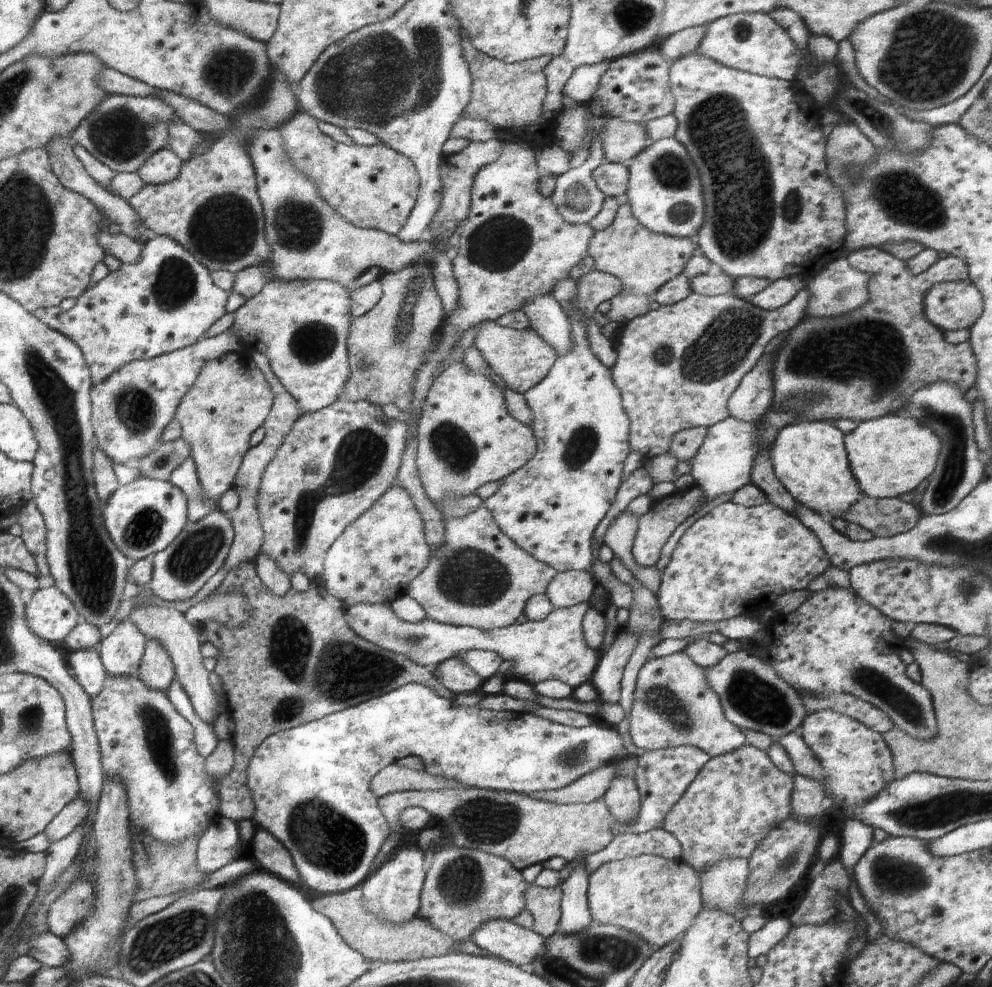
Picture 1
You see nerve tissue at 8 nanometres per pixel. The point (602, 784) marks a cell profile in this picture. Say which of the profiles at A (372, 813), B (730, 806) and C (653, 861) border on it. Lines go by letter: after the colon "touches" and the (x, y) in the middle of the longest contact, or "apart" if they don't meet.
A: touches (569, 783)
B: apart
C: apart

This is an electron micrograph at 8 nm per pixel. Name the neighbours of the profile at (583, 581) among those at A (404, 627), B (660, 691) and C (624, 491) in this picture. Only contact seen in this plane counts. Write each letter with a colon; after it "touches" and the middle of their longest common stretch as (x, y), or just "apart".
A: touches (571, 605)
B: apart
C: apart

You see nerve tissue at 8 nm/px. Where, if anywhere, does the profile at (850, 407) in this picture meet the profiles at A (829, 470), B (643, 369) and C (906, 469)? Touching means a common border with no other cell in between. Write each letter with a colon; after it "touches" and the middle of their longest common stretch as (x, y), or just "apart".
A: touches (816, 420)
B: touches (796, 324)
C: touches (877, 417)

